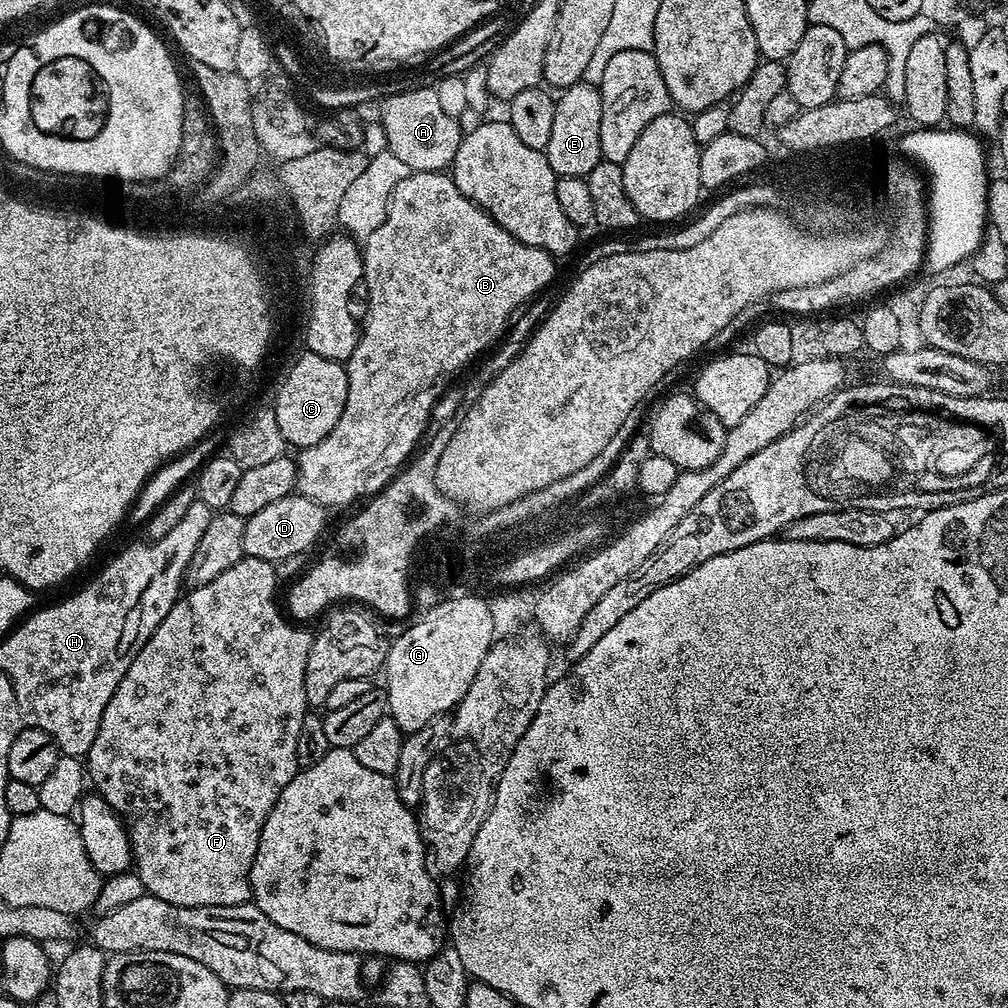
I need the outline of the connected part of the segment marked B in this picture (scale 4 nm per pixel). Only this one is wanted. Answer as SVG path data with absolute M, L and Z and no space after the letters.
M409 171L408 176L402 178L402 182L398 182L398 186L394 186L394 194L390 194L390 202L386 210L386 222L382 222L382 226L378 226L378 230L374 230L374 234L370 234L370 238L363 241L362 255L364 257L362 284L363 287L368 287L368 321L366 319L363 321L358 346L351 358L346 361L348 370L346 406L342 410L342 418L338 418L337 424L334 425L334 430L330 430L330 434L326 434L326 438L322 438L322 442L309 448L299 449L298 455L295 457L296 488L299 495L323 504L328 510L344 508L347 504L354 503L359 498L364 483L375 472L389 471L388 473L391 473L393 470L399 469L417 451L428 427L428 419L436 400L449 389L453 381L461 375L459 372L475 356L483 357L501 339L499 336L503 334L504 327L507 326L508 319L515 314L516 308L522 307L531 296L538 295L555 278L557 264L557 261L546 250L538 250L538 246L526 246L526 242L518 242L509 232L502 230L502 226L498 226L498 222L494 222L494 218L490 218L490 214L486 214L478 205L470 202L470 198L466 198L466 194L462 194L462 190L458 190L458 186L454 186L451 175L444 172Z

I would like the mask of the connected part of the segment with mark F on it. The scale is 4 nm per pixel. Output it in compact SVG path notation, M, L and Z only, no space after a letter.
M243 555L238 562L234 562L234 566L230 566L230 570L222 570L218 578L202 586L189 587L174 602L170 614L162 618L154 634L150 634L146 646L142 646L134 662L130 662L130 670L126 670L122 682L118 682L114 698L106 702L98 734L94 737L94 746L90 746L86 757L86 776L91 787L92 784L96 787L93 788L95 795L112 807L112 811L120 817L124 829L128 831L134 871L142 882L145 893L154 898L162 898L162 902L170 902L174 906L209 908L249 903L252 895L250 870L254 866L254 854L258 854L258 838L262 834L262 826L270 810L274 810L278 794L282 794L282 790L298 771L298 730L302 730L302 718L310 712L306 702L306 658L310 654L313 633L304 629L307 627L290 622L281 605L276 605L278 579L273 565L273 561Z

